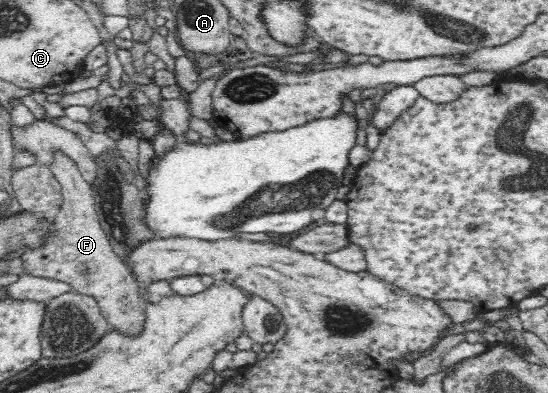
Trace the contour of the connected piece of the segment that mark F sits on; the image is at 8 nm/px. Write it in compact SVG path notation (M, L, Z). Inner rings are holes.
M54 150L52 157L49 168L61 183L63 206L54 220L54 228L46 244L19 254L28 268L27 274L72 284L76 292L95 298L111 330L125 336L137 336L143 332L145 324L139 283L135 281L129 266L112 250L97 214L93 189L81 176L77 164L61 150Z

